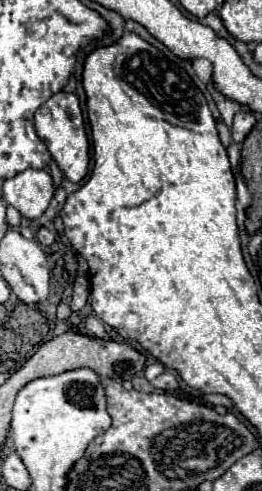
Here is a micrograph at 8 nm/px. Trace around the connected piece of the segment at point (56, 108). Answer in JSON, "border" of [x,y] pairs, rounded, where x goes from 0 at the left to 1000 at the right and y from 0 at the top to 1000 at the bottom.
{"border":[[[244,185],[198,193],[137,226],[130,259],[137,259],[137,275],[183,299],[183,308],[191,308],[198,324],[221,332],[229,348],[275,373],[305,373],[328,360],[336,336],[344,336],[344,291],[336,291],[336,275],[328,275],[328,259],[321,259],[321,234],[313,234],[305,202],[282,189],[244,189]]]}

